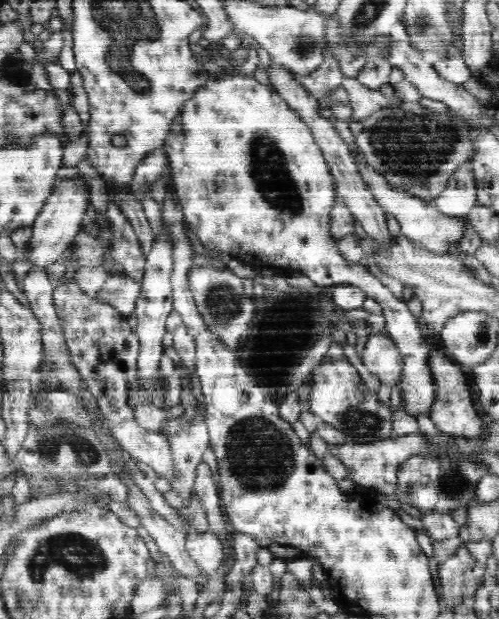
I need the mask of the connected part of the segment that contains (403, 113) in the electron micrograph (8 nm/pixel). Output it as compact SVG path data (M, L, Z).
M405 101L396 107L389 105L362 119L361 123L363 130L354 140L359 151L363 153L366 164L380 173L391 187L427 203L441 195L449 177L462 163L471 161L476 152L474 141L468 138L475 131L472 127L455 122L447 113L433 113L423 108L419 102Z

